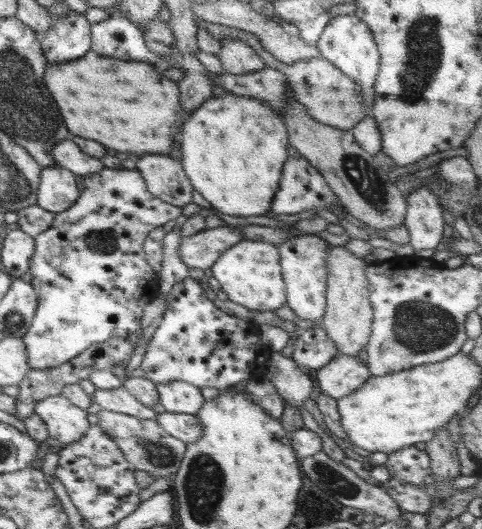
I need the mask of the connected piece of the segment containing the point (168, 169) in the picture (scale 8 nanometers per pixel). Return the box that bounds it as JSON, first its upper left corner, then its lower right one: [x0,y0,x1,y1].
[136,154,194,208]

